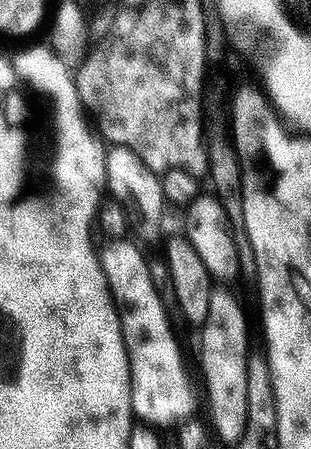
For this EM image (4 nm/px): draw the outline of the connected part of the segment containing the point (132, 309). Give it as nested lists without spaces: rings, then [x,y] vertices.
[[[128,238],[108,240],[105,248],[99,249],[98,255],[102,274],[106,274],[108,289],[112,291],[112,299],[119,308],[120,329],[130,370],[132,414],[137,421],[149,426],[176,426],[193,415],[195,396],[198,394],[192,390],[184,356],[176,342],[177,331],[168,321],[158,293],[150,282],[150,270],[147,269],[149,257],[144,256],[139,243],[131,244],[130,241]]]

